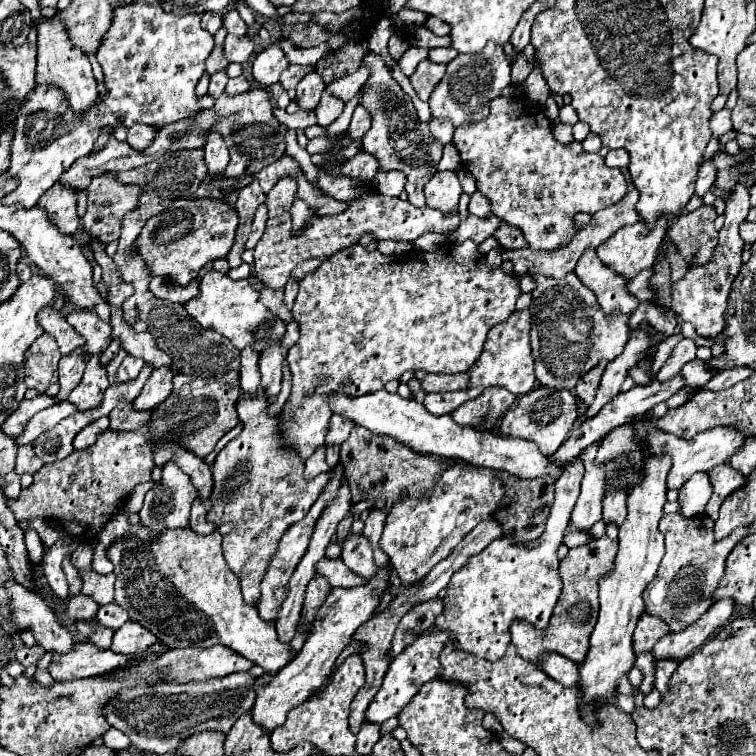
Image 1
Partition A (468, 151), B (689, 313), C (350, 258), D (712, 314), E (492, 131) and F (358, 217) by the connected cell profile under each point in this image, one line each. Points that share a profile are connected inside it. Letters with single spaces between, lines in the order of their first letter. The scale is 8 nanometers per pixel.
A E
B D
C
F

